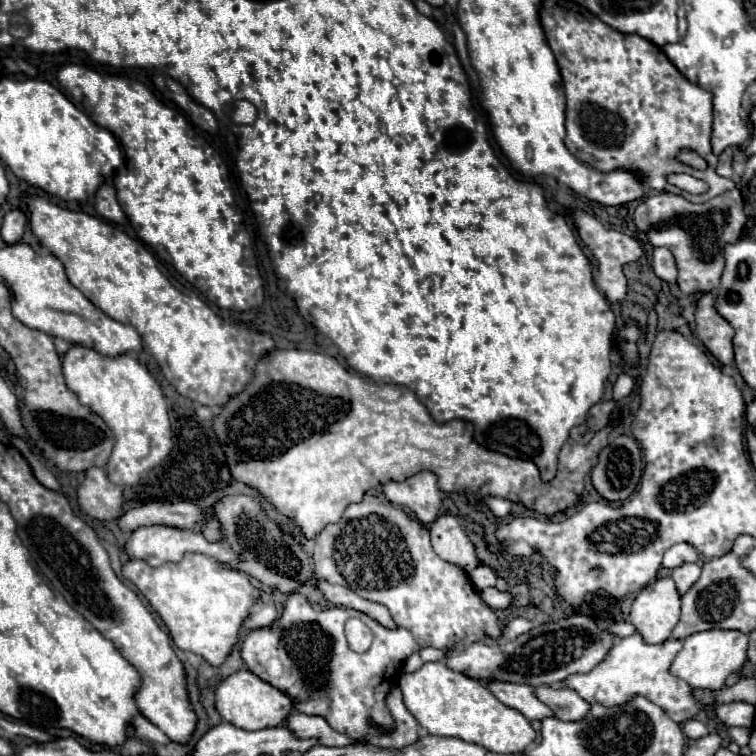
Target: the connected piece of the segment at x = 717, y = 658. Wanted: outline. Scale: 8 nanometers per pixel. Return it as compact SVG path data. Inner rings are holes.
M704 630L688 636L684 648L672 662L672 674L686 680L692 688L710 688L718 690L724 686L726 678L734 672L740 672L746 662L748 634L738 630Z

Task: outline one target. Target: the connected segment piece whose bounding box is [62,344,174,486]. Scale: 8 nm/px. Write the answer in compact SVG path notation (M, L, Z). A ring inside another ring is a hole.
M72 344L62 356L62 372L68 390L72 390L80 404L96 412L114 432L114 450L106 466L108 478L120 486L136 486L142 474L158 466L174 448L168 420L168 406L158 382L150 376L144 364L130 354L102 356L100 352Z

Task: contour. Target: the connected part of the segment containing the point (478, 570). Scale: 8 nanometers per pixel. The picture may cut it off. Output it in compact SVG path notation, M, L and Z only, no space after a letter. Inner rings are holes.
M482 564L476 566L472 572L468 572L468 576L470 576L472 584L474 584L478 590L496 584L496 574L494 574L494 570L488 568L488 566L482 566Z

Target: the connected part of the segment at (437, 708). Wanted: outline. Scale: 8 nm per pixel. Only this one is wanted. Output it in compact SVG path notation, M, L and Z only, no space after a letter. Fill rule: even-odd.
M426 662L420 670L404 674L400 688L406 708L430 734L454 736L500 754L524 752L536 740L536 732L524 714L504 706L480 680L456 672L444 662Z

